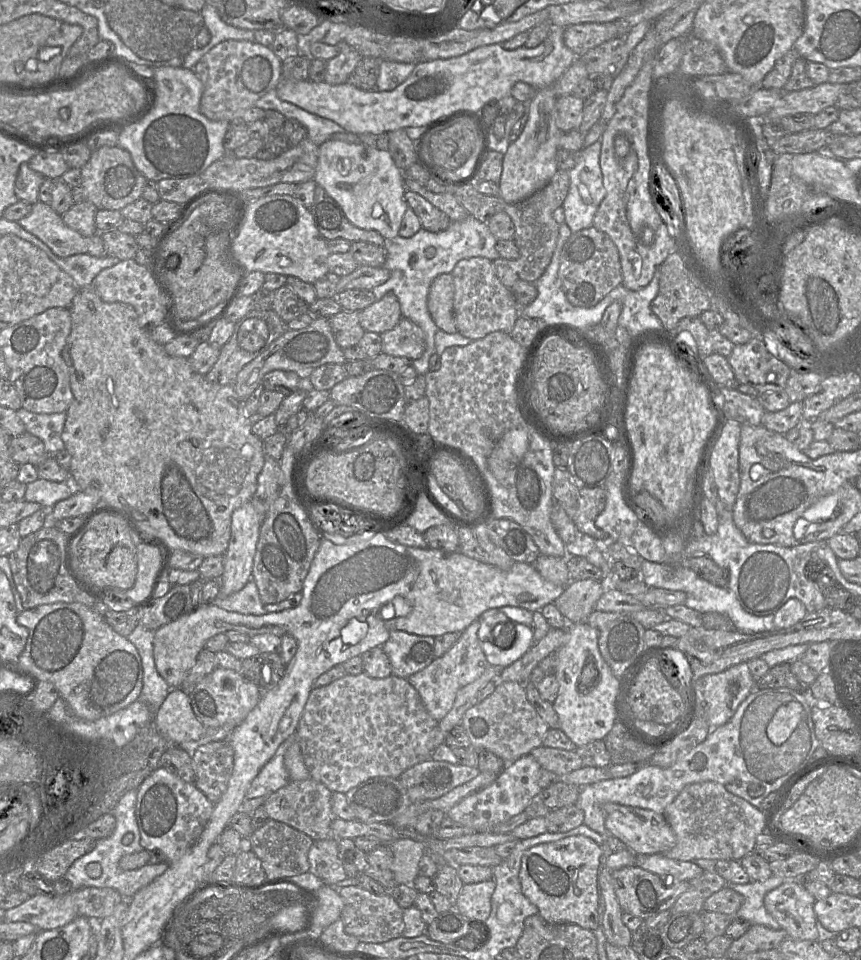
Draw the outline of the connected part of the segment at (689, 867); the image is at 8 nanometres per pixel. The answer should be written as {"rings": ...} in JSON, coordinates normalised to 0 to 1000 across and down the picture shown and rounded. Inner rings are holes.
{"rings":[[[770,889],[739,891],[739,901],[768,914],[774,923],[800,919],[818,908],[805,897],[783,896]]]}

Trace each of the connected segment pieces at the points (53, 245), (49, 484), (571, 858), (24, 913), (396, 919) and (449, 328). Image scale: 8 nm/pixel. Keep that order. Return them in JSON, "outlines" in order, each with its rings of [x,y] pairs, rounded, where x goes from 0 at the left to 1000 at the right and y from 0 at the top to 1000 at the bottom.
{"outlines":[[[[43,209],[38,213],[36,221],[21,232],[71,269],[87,265],[124,267],[117,243],[103,247],[92,244],[74,232],[72,224],[69,224],[58,213]]],[[[45,498],[30,505],[28,521],[43,523],[49,529],[59,530],[66,523],[84,517],[87,511],[81,501],[64,502]]],[[[678,870],[625,879],[609,889],[603,909],[605,926],[610,934],[625,946],[625,953],[632,959],[639,963],[664,961],[686,970],[697,965],[695,910],[699,889],[698,881]]],[[[84,928],[74,932],[46,931],[35,933],[26,942],[6,949],[7,960],[33,960],[45,970],[74,965],[91,954]]],[[[416,923],[393,925],[398,938],[395,957],[401,970],[412,975],[417,981],[444,982],[467,975],[468,950],[461,940],[452,931],[434,931]]],[[[510,285],[499,297],[496,320],[508,342],[520,348],[531,346],[526,329],[526,314],[527,293],[525,285]]]]}

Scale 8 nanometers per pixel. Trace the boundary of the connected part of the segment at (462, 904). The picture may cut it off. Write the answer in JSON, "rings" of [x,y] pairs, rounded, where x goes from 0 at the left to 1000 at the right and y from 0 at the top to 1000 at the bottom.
{"rings":[[[573,916],[538,921],[527,945],[545,959],[563,960],[570,951]]]}

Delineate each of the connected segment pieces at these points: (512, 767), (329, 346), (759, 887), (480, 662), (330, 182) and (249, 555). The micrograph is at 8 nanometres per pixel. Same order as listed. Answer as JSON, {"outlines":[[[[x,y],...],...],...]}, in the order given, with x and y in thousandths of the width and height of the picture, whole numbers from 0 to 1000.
{"outlines":[[[[617,785],[609,786],[596,795],[589,795],[567,820],[537,832],[518,850],[554,867],[570,866],[576,859],[609,846],[617,832],[628,826],[630,821],[625,817],[628,802],[628,797]]],[[[367,331],[357,341],[347,344],[336,343],[318,354],[308,366],[278,386],[271,403],[275,413],[285,418],[304,399],[308,390],[314,386],[331,385],[343,388],[352,398],[355,398],[368,382],[381,378],[400,380],[402,377],[397,364],[389,356],[382,332]]],[[[897,910],[889,918],[870,918],[866,921],[844,920],[864,934],[864,940],[852,956],[868,959],[871,964],[887,964],[892,967],[908,968],[902,959],[892,951],[887,943],[889,932],[914,918],[914,915]]],[[[556,646],[549,647],[515,683],[505,685],[496,695],[473,706],[484,719],[498,745],[508,751],[524,740],[532,720],[553,708],[568,693],[555,666],[556,653]]],[[[379,146],[370,152],[364,188],[395,214],[403,228],[413,236],[436,240],[447,249],[463,245],[474,217],[469,206],[470,183],[451,156],[439,156],[419,149]]],[[[292,521],[269,534],[267,563],[259,578],[260,593],[254,603],[256,621],[279,616],[293,603],[294,582],[305,540]]]]}

